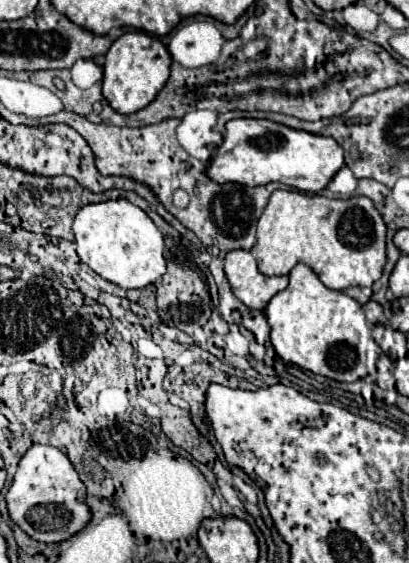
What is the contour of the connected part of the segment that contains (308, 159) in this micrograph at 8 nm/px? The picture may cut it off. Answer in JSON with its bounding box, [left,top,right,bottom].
[207,119,345,193]

